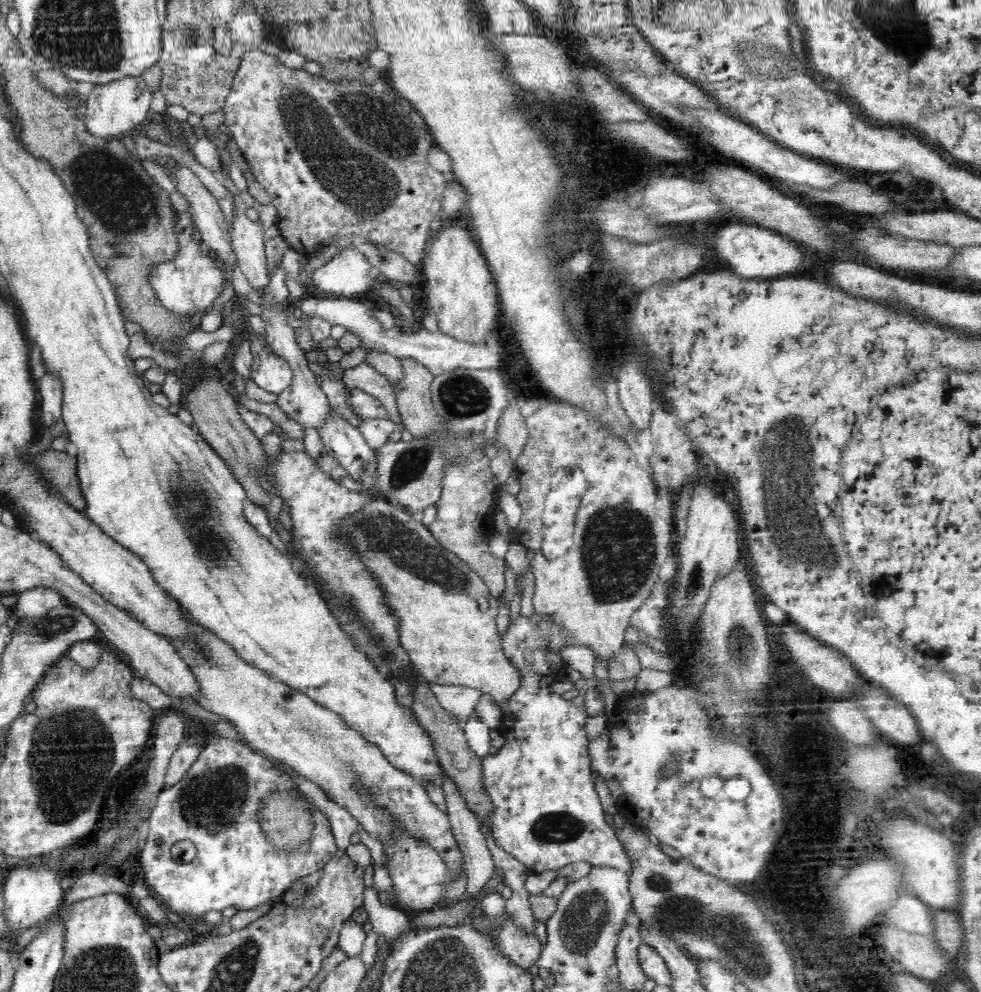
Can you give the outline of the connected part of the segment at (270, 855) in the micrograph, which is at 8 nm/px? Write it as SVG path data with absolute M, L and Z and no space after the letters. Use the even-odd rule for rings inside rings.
M216 735L214 738L210 739L206 747L203 748L202 752L199 754L198 760L190 767L184 779L181 779L176 784L158 793L156 806L152 807L149 814L146 837L140 848L140 861L145 872L146 886L154 890L153 895L155 898L160 898L160 900L162 900L163 907L170 916L180 918L195 916L198 918L198 916L206 916L208 912L222 912L222 910L226 910L226 908L230 907L237 908L238 910L254 910L254 908L266 904L268 900L274 900L277 896L280 896L290 886L293 880L320 870L321 867L332 860L332 857L336 854L338 845L336 845L336 839L334 839L330 818L322 813L311 799L303 798L303 792L298 788L298 783L296 783L296 781L297 780L295 780L291 774L282 771L280 767L276 766L276 764L274 764L274 759L266 757L266 755L262 755L262 753L256 753L254 749L248 747L246 743L240 742L240 740L223 738ZM272 794L292 794L297 799L297 806L306 808L311 816L311 821L313 822L311 834L303 843L298 843L296 847L281 847L280 845L276 845L276 843L269 839L267 834L264 833L262 812L264 806L267 805L267 797L272 797ZM182 840L190 840L190 842L194 844L196 856L191 862L178 864L178 862L172 860L170 850L172 850L172 846L174 846L176 842L182 842Z

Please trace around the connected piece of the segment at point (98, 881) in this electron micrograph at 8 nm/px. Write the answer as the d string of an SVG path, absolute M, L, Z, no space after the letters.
M86 872L76 877L74 884L63 892L62 905L70 905L93 896L117 892L128 894L131 886L126 885L117 874L104 874L102 872Z

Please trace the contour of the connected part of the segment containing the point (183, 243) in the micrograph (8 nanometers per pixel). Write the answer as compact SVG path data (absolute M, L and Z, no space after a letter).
M177 211L179 232L180 232L180 252L173 262L164 263L152 272L151 283L160 297L162 304L174 313L187 315L188 313L207 314L212 312L213 302L220 297L224 286L222 268L219 268L214 258L201 248L202 241L196 242L193 238L194 223L191 217L183 212Z

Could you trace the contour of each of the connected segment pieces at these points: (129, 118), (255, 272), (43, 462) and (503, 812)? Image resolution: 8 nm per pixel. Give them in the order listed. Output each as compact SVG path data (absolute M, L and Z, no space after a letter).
M142 75L123 76L104 84L93 85L84 111L87 116L85 119L87 129L92 135L100 137L121 138L131 134L152 117L149 111L151 99L152 92Z
M234 209L232 212L231 235L238 264L240 265L240 270L242 270L242 274L246 276L246 280L250 282L250 286L252 286L253 290L261 290L261 292L266 292L268 286L270 286L270 282L272 282L270 269L268 269L268 255L266 255L265 251L264 232L265 230L262 223L250 220L246 215L246 211Z
M48 449L44 452L36 452L34 458L45 478L50 480L50 483L63 495L63 498L74 508L84 513L88 503L86 503L77 474L76 453Z
M534 612L532 616L518 614L516 618L512 618L510 624L508 624L508 628L506 628L506 632L504 632L504 636L502 636L501 644L503 644L504 653L506 653L512 663L520 669L522 684L520 684L520 690L518 690L518 692L516 692L516 694L501 707L501 725L496 729L505 738L506 744L504 745L504 756L506 756L506 754L510 754L510 756L508 756L508 758L502 758L498 751L496 756L488 755L483 759L484 785L486 785L486 789L488 789L488 793L490 793L490 798L494 801L494 806L496 807L495 814L492 816L492 836L494 837L494 842L507 853L514 855L514 857L522 862L522 864L525 864L526 867L529 868L527 875L530 873L541 873L550 869L560 869L568 863L578 861L587 861L591 865L596 866L616 867L617 869L622 869L630 874L632 870L631 854L628 853L627 846L618 838L616 826L609 825L608 822L606 822L604 809L595 787L593 770L591 769L591 762L587 749L589 740L586 735L586 720L588 720L586 704L584 704L582 700L580 700L580 704L578 704L578 700L572 700L572 696L558 694L558 692L554 692L554 688L552 688L554 682L568 679L566 678L568 666L566 666L566 664L563 667L552 664L552 662L548 660L548 654L550 654L550 652L552 652L552 654L560 654L562 648L566 648L566 646L570 646L570 644L574 645L574 637L568 633L568 629L564 626L562 621L555 619L552 616L545 616L544 614L537 614Z

